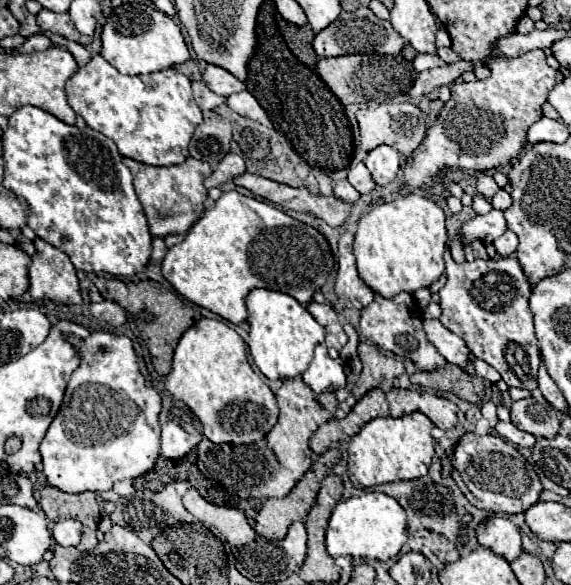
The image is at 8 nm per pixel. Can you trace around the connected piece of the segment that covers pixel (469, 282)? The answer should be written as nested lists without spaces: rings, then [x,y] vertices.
[[[500,257],[500,259],[474,259],[458,265],[454,259],[446,261],[446,285],[440,289],[440,323],[450,329],[452,333],[460,335],[474,357],[486,361],[492,365],[502,379],[506,381],[508,387],[522,387],[522,389],[536,389],[536,373],[540,365],[540,351],[538,351],[538,341],[534,335],[534,325],[532,325],[532,311],[528,307],[528,297],[530,297],[530,285],[528,279],[518,263],[516,257]]]

